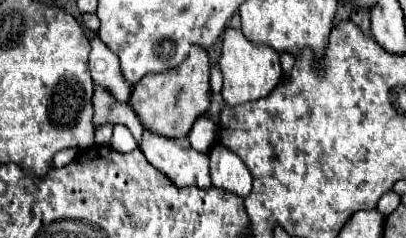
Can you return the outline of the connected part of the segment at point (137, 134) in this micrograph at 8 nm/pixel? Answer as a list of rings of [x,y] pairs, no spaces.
[[[95,87],[93,107],[95,107],[95,115],[93,115],[95,125],[123,123],[125,127],[131,129],[137,143],[141,143],[143,125],[139,125],[139,117],[135,117],[135,111],[127,103],[117,103],[103,87]]]

